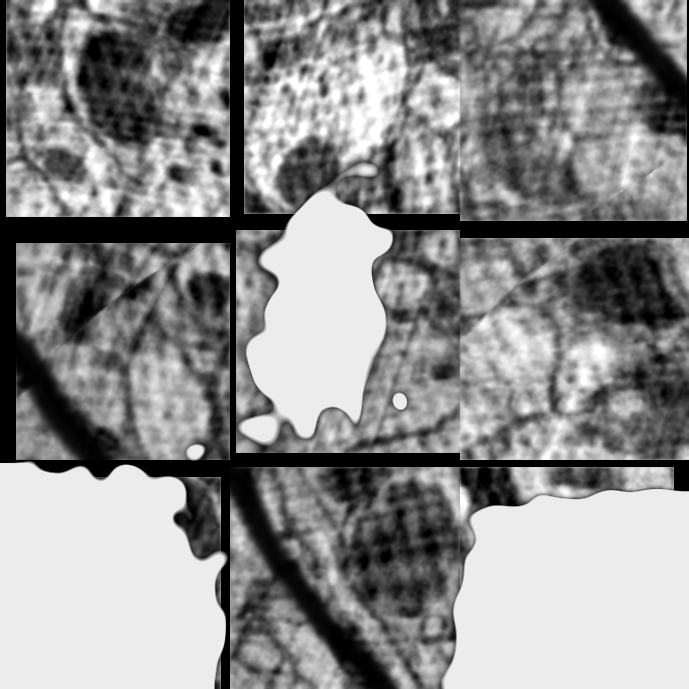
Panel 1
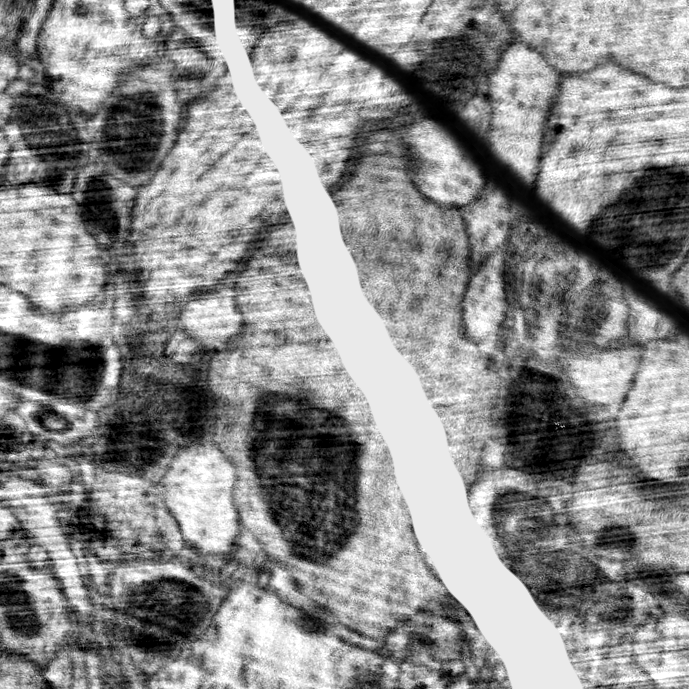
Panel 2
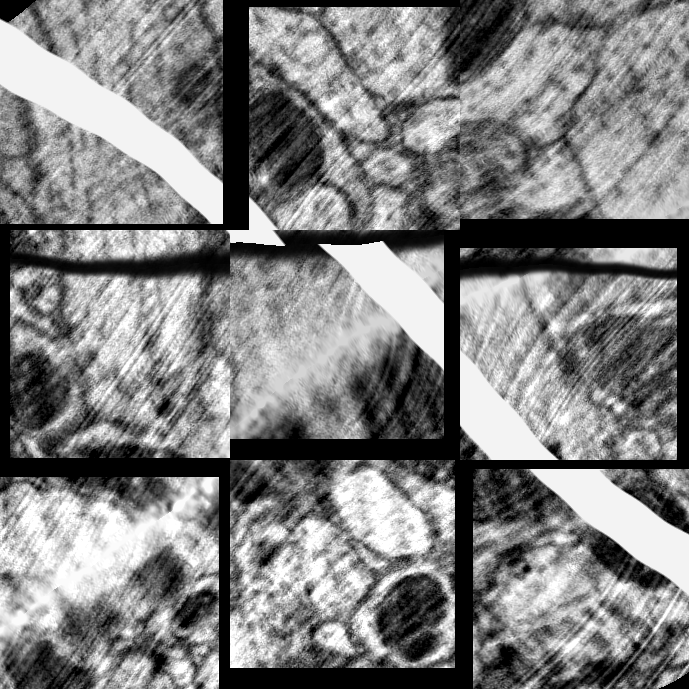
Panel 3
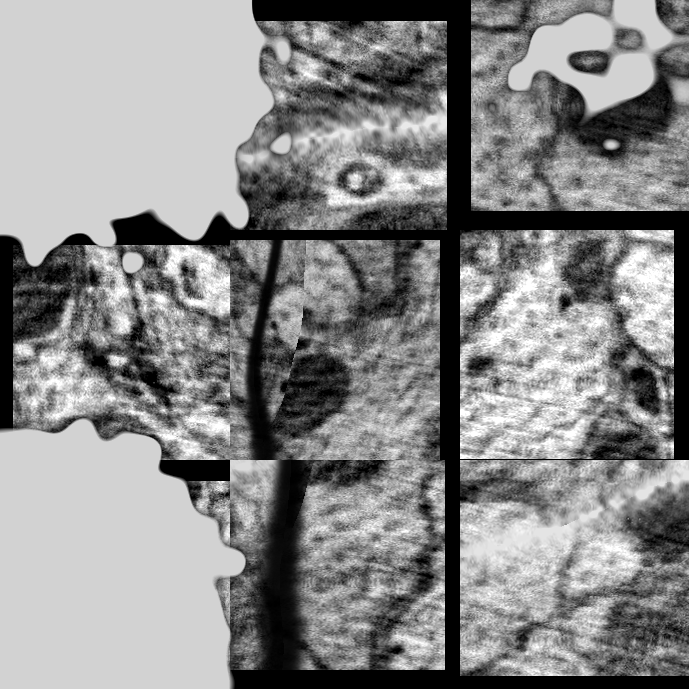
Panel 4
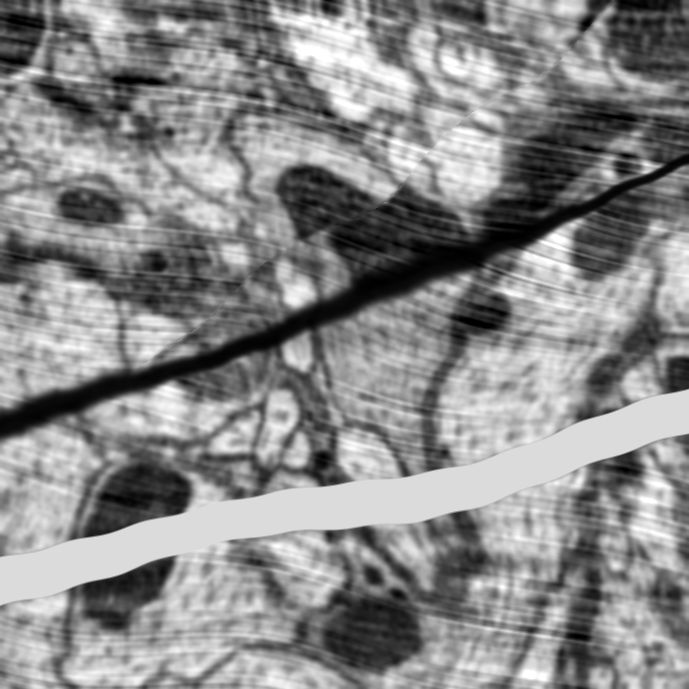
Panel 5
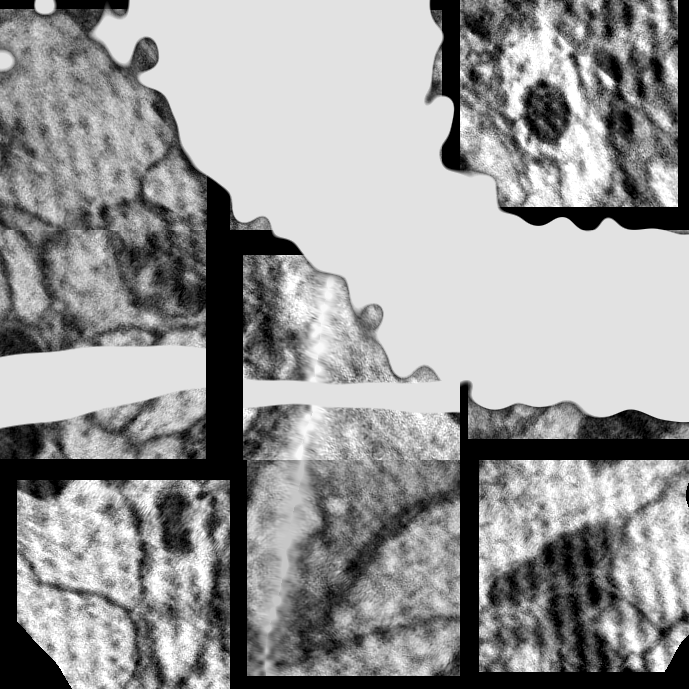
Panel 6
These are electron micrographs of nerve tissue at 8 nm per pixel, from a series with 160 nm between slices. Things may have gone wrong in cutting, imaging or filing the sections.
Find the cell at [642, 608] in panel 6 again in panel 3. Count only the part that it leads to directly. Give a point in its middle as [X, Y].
[37, 542]

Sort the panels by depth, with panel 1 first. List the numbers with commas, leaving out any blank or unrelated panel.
1, 3, 2, 4, 5, 6

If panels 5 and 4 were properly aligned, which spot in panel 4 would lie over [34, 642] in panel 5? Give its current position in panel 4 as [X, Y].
[532, 156]

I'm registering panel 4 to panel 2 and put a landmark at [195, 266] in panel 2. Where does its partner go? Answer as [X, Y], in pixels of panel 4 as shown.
[484, 350]

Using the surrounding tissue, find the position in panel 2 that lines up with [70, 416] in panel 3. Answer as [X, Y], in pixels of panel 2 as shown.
[140, 193]

